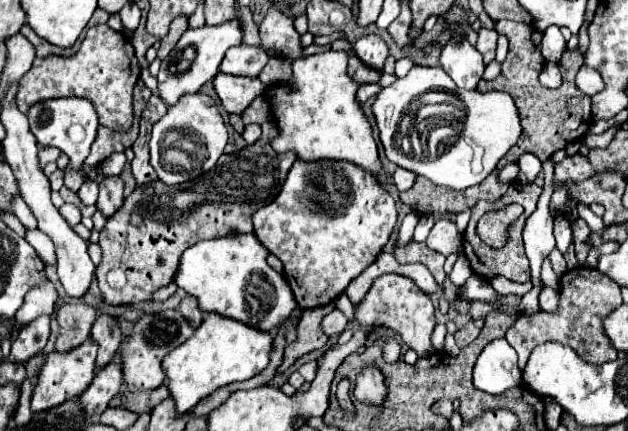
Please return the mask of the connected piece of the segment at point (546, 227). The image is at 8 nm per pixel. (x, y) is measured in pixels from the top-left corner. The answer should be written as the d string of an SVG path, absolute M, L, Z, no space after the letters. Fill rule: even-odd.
M548 159L544 163L544 193L540 195L540 201L538 201L538 207L536 211L530 215L530 219L526 221L524 225L524 249L526 249L526 257L530 259L530 267L532 267L532 279L538 279L540 277L540 263L542 259L540 257L546 257L554 247L554 235L552 235L552 215L548 211L548 201L552 197L552 175L554 175L554 165L552 161ZM540 259L540 261L538 261Z

